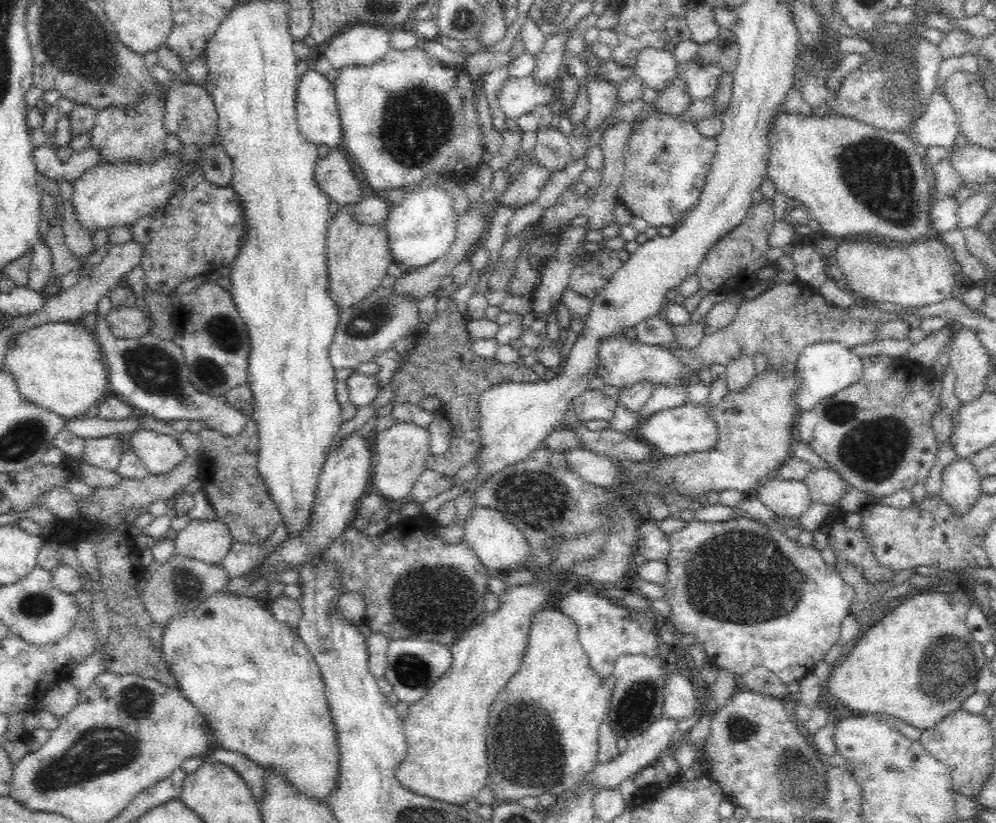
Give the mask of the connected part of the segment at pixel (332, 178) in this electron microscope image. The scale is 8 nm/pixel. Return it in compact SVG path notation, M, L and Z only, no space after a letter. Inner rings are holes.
M341 147L331 149L325 158L318 161L315 179L331 201L354 206L364 198L364 182L356 177L346 153Z

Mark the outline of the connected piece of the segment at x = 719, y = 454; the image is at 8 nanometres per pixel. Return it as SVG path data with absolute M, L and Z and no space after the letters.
M768 368L766 374L757 374L753 383L743 392L728 392L718 406L711 406L711 414L715 418L719 430L719 443L714 450L701 453L685 454L678 457L667 457L660 463L660 468L654 470L652 475L658 481L674 483L674 490L666 496L682 493L686 497L696 497L702 500L705 491L717 493L724 490L738 490L747 492L755 487L755 483L763 476L773 475L782 463L792 455L795 443L795 431L790 428L795 425L798 412L794 405L794 392L798 386L796 372L792 371L787 377L778 377L774 369Z

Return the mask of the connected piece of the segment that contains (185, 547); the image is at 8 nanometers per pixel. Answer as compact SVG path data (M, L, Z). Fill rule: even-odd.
M216 519L211 522L191 520L175 539L175 554L220 568L230 552L234 538L230 529Z

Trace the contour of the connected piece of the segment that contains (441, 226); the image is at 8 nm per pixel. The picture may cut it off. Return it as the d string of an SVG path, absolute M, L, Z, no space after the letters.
M434 184L407 194L399 205L390 208L384 227L392 263L404 272L412 272L432 266L448 252L456 234L457 220L450 196Z

